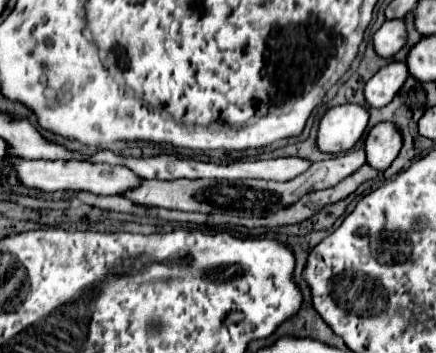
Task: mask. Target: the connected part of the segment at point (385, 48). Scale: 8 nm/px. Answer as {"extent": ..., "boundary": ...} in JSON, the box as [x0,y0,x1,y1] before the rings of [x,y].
{"extent":[374,19,408,57],"boundary":[[[388,19],[374,35],[374,49],[382,57],[392,57],[404,47],[408,39],[404,19]]]}

